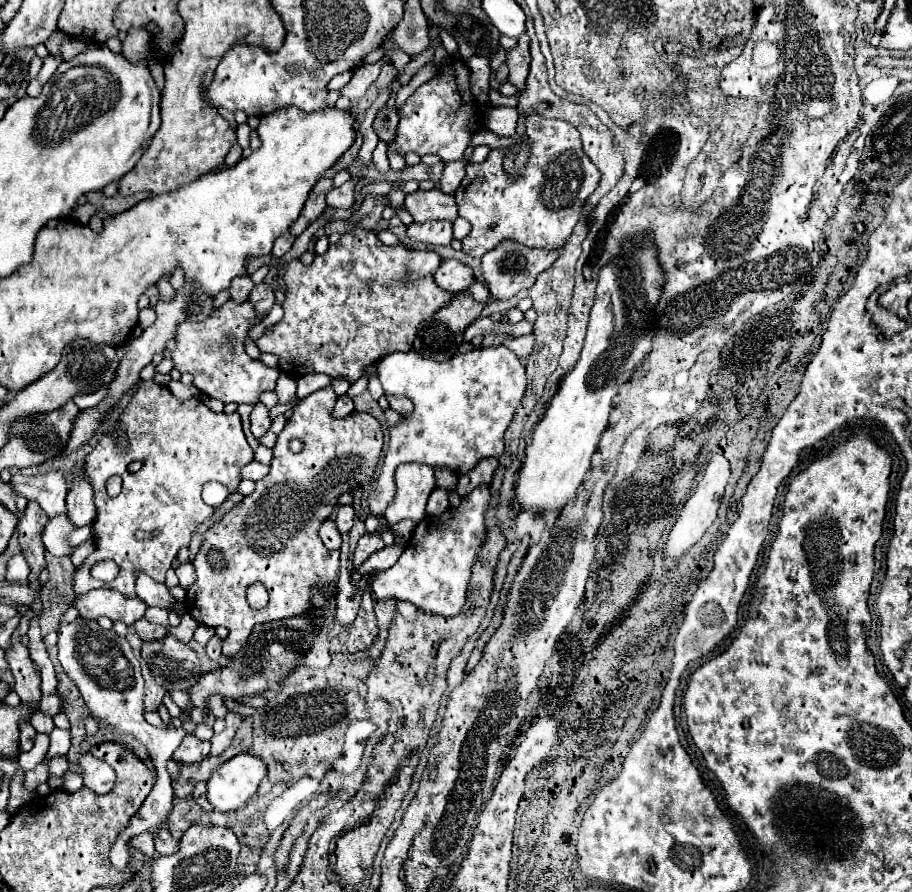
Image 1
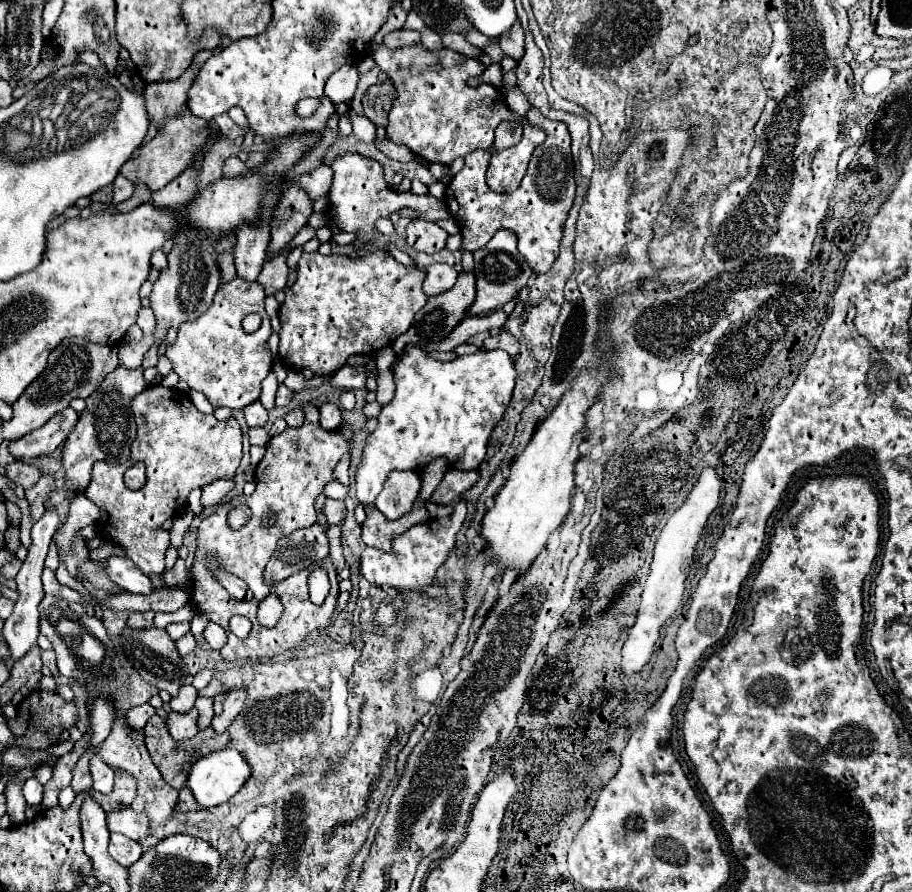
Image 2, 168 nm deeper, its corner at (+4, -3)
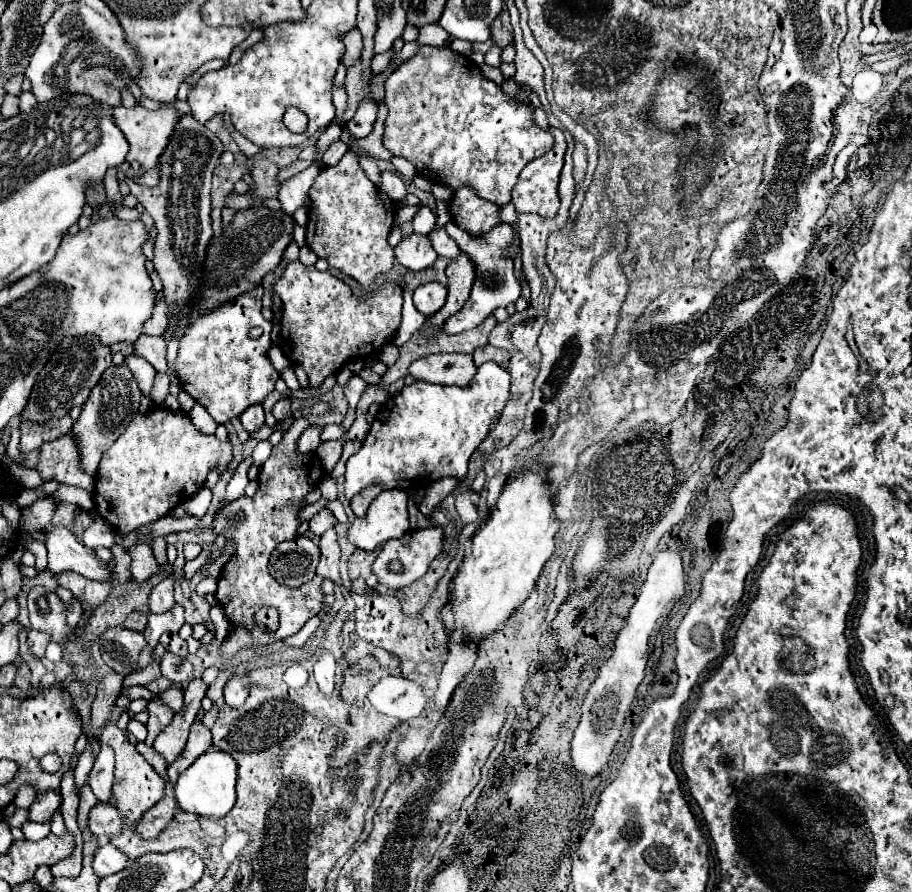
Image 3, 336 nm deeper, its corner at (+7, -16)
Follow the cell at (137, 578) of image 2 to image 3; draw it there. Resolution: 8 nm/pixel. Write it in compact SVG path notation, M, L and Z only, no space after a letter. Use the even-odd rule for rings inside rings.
M61 524L45 532L45 548L49 552L49 570L55 574L71 570L99 582L111 578L111 570L107 564L99 564L103 560L97 558L95 550L81 544L77 536Z

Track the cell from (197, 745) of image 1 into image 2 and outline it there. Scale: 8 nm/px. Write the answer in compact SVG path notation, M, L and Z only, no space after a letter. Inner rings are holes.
M190 709L188 713L170 713L168 715L168 731L172 735L174 741L178 743L184 743L188 739L192 739L196 733L198 733L198 727L196 727L196 717L198 717L198 711L196 709Z

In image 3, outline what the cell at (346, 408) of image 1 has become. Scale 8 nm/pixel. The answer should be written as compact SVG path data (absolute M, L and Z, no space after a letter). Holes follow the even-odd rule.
M309 426L297 440L297 454L311 454L317 450L319 446L319 434L321 434L321 426Z

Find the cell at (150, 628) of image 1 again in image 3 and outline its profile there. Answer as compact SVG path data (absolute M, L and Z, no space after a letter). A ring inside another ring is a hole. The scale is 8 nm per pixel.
M131 612L131 614L127 616L127 620L123 622L123 626L125 626L125 628L129 628L129 630L143 632L143 630L145 630L145 626L147 626L147 616L145 616L143 612Z

